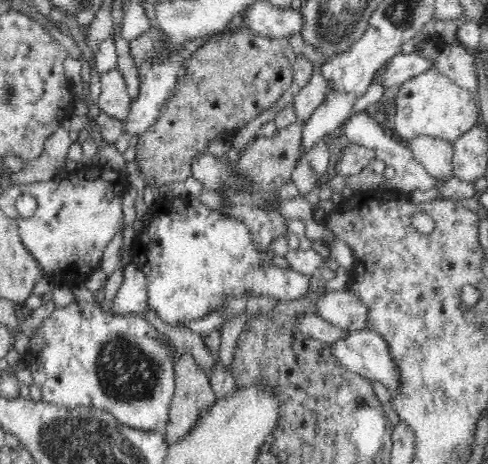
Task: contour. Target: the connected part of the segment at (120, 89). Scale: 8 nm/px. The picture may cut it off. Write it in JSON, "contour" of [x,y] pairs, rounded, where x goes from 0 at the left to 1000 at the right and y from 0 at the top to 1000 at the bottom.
{"contour":[[[238,144],[205,164],[207,198],[199,228],[207,244],[256,267],[266,241],[266,207],[250,157]]]}

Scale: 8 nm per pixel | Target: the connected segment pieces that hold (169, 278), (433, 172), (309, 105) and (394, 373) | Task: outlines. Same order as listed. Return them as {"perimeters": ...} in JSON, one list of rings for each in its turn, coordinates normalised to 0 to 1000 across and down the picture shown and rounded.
{"perimeters":[[[[385,427],[379,435],[357,431],[348,440],[365,440],[365,448],[328,453],[316,470],[307,470],[295,496],[277,504],[268,530],[270,565],[299,591],[307,668],[316,668],[320,681],[344,700],[377,705],[369,700],[449,668],[467,647],[498,634],[508,642],[553,636],[566,649],[598,649],[627,638],[635,593],[555,569],[561,543],[557,537],[529,539],[500,481],[461,466],[451,453],[430,450],[402,427]]],[[[873,293],[830,308],[881,381],[906,388],[928,377],[928,308]]],[[[658,155],[641,157],[639,168],[619,190],[602,190],[598,226],[609,263],[615,267],[627,263],[648,233],[668,216],[672,198],[676,183]]],[[[717,711],[705,728],[693,728],[684,741],[670,741],[680,756],[680,767],[693,774],[693,782],[719,797],[727,806],[754,815],[760,823],[783,825],[803,849],[822,836],[822,813],[816,789],[799,765],[799,748],[787,735],[783,722],[766,711]]]]}

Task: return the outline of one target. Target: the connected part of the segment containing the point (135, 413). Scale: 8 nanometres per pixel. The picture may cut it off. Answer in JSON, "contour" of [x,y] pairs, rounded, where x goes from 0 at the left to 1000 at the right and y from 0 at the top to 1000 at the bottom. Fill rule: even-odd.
{"contour":[[[156,649],[143,653],[123,666],[111,666],[109,672],[88,690],[80,700],[72,720],[59,728],[59,754],[49,772],[68,789],[68,815],[72,828],[86,843],[86,864],[121,873],[127,877],[145,877],[156,881],[203,881],[225,890],[234,903],[258,918],[287,929],[328,929],[336,931],[340,912],[346,905],[350,862],[359,849],[359,774],[344,761],[340,739],[332,739],[332,718],[307,700],[289,679],[258,677],[258,679],[227,679],[221,670],[213,670],[195,649]]]}

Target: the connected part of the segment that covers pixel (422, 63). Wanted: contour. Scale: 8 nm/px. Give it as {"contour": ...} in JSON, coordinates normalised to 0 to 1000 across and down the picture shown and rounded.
{"contour":[[[852,110],[840,116],[820,112],[803,121],[773,155],[766,155],[766,168],[781,172],[787,192],[805,185],[818,190],[836,170],[883,153],[885,131],[877,123]]]}

